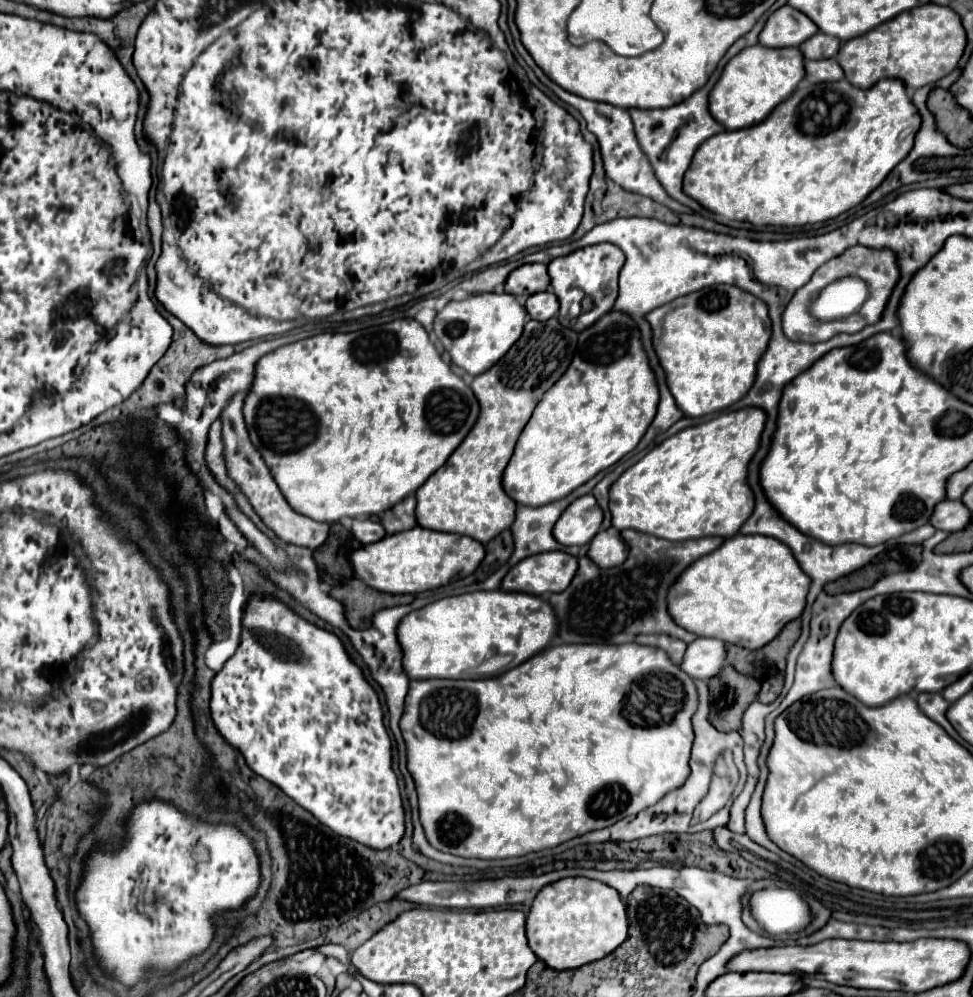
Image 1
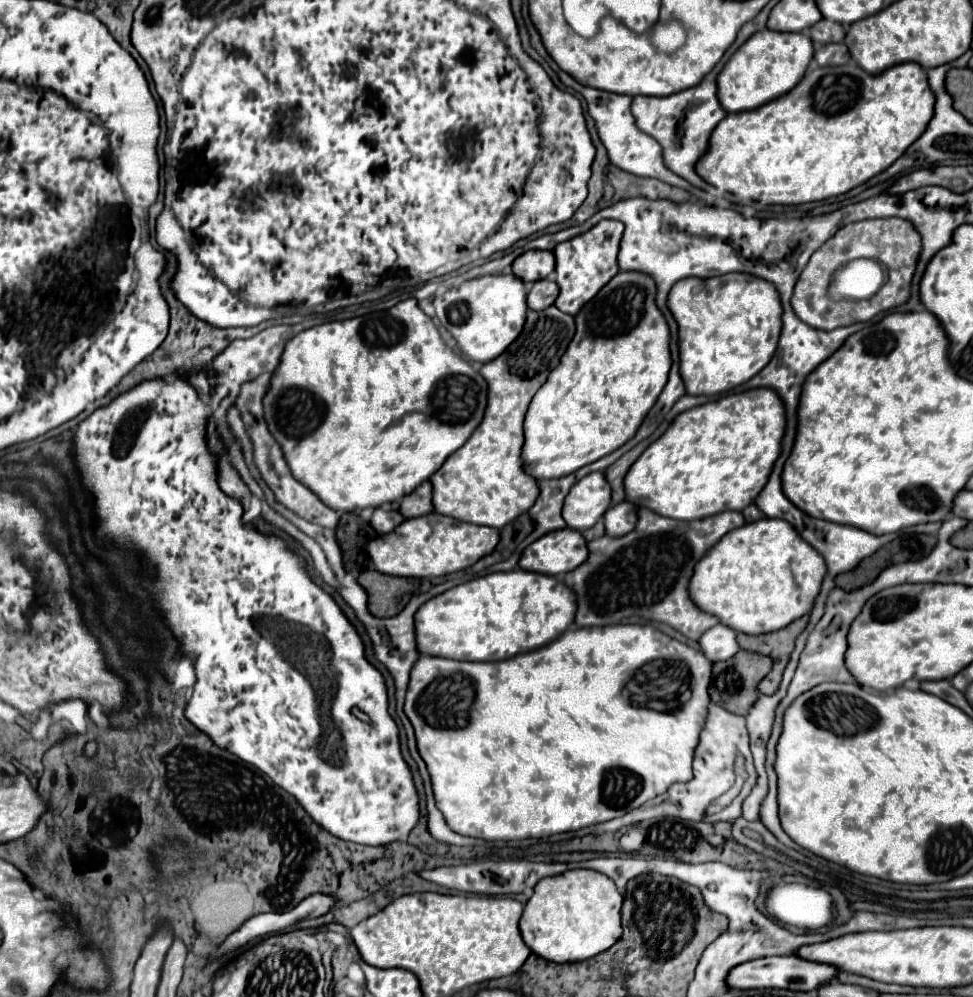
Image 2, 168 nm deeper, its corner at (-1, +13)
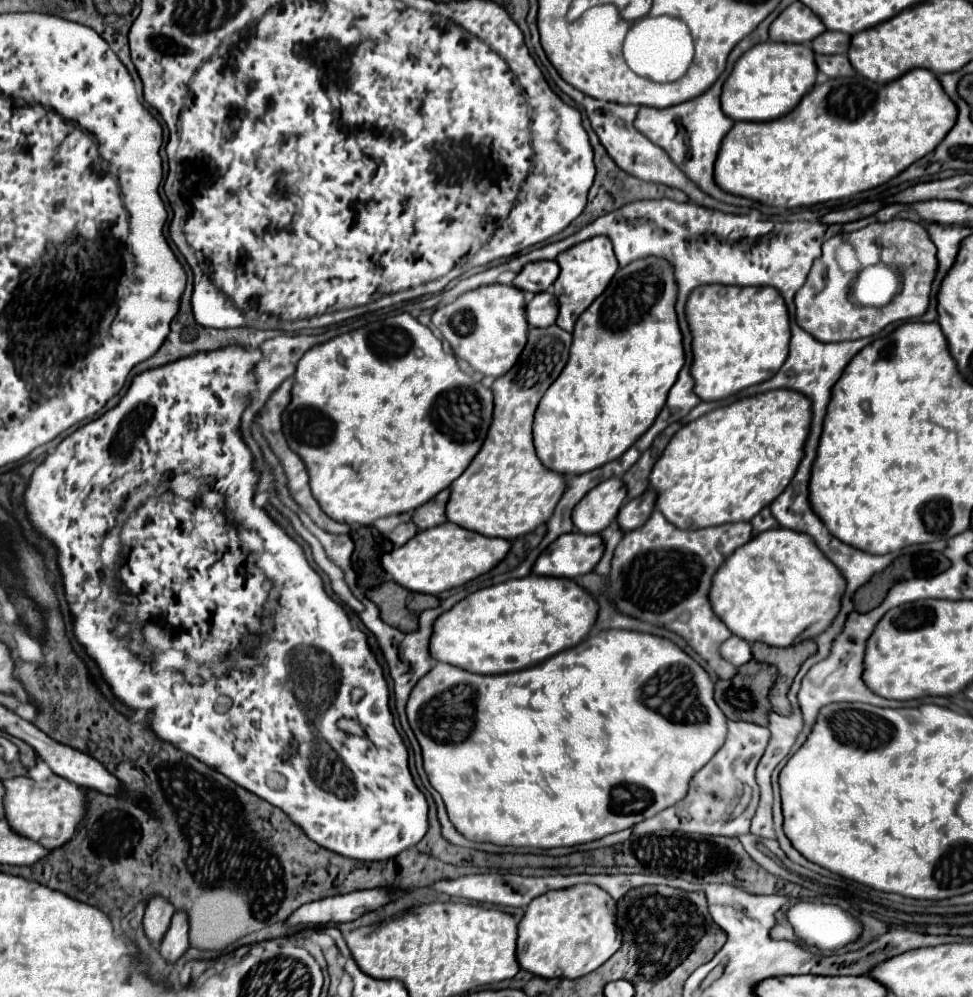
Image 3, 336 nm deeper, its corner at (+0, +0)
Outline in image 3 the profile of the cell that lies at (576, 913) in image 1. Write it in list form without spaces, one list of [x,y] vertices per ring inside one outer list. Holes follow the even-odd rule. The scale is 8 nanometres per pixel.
[[[574,885],[570,889],[544,893],[528,905],[522,921],[518,923],[516,957],[518,957],[518,965],[536,977],[576,979],[586,973],[592,973],[602,963],[606,963],[621,945],[622,937],[616,927],[616,901],[596,885]]]

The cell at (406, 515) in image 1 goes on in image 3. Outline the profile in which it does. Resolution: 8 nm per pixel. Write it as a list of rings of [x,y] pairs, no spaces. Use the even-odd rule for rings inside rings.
[[[444,489],[432,501],[418,507],[412,515],[418,529],[430,529],[430,527],[436,527],[436,525],[444,523],[446,521],[446,503],[448,503],[448,499],[450,499],[450,489]]]

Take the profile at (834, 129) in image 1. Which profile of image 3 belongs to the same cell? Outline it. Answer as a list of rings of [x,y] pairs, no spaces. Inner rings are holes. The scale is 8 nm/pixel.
[[[912,69],[906,75],[902,75],[896,81],[890,81],[890,85],[880,85],[880,83],[872,83],[862,75],[852,75],[852,77],[838,77],[838,79],[828,79],[822,85],[814,85],[810,93],[804,95],[804,99],[798,103],[798,107],[794,111],[790,111],[788,115],[774,119],[774,121],[764,121],[764,123],[734,123],[734,127],[728,131],[728,135],[722,141],[722,149],[718,153],[716,159],[716,183],[718,187],[722,187],[724,191],[732,193],[732,195],[740,195],[740,197],[750,197],[754,201],[766,203],[766,205],[776,205],[780,209],[792,209],[792,207],[810,207],[816,203],[824,203],[824,201],[834,201],[834,199],[844,199],[850,195],[856,195],[860,191],[868,191],[874,189],[882,183],[888,183],[892,177],[900,175],[904,169],[908,169],[914,161],[918,161],[920,157],[928,155],[946,135],[948,129],[956,123],[956,105],[954,101],[944,93],[944,89],[940,89],[940,81],[938,75],[928,71],[928,69]]]

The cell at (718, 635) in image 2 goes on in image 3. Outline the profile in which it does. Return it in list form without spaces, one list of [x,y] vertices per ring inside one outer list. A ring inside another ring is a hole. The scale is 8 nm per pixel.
[[[732,635],[728,641],[722,643],[720,653],[724,659],[728,659],[732,665],[744,665],[752,659],[752,645],[736,635]]]

